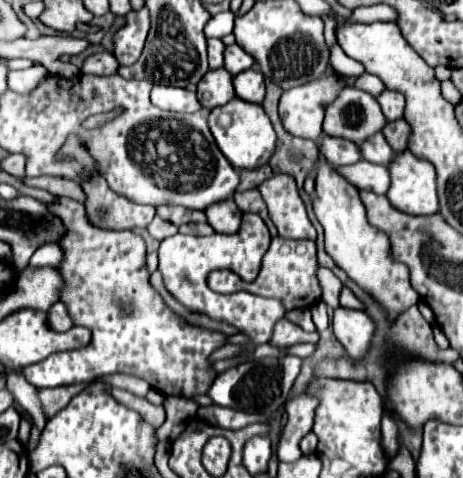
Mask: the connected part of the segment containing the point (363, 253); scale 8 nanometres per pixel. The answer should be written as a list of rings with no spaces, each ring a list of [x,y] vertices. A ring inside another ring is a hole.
[[[318,155],[314,171],[316,171],[316,193],[312,201],[316,219],[324,227],[326,251],[336,261],[336,265],[342,267],[352,277],[352,281],[362,285],[364,291],[374,295],[374,299],[378,299],[394,319],[398,313],[418,303],[420,299],[420,295],[410,285],[408,267],[392,261],[388,235],[368,225],[358,189],[350,185],[350,181],[346,181],[342,175],[338,175],[338,171],[332,165],[328,165],[322,155]]]

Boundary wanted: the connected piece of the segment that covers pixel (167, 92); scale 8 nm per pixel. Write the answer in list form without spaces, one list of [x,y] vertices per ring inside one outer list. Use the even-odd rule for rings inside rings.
[[[166,85],[152,87],[152,103],[166,111],[186,111],[186,113],[194,113],[198,107],[202,107],[196,99],[196,93]]]

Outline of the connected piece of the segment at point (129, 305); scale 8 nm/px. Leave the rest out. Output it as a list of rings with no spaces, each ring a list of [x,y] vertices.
[[[58,197],[58,201],[50,205],[50,211],[54,211],[68,229],[60,241],[66,257],[58,267],[66,279],[62,301],[68,305],[74,325],[92,331],[92,341],[82,349],[54,353],[28,367],[6,367],[4,375],[6,371],[20,371],[34,387],[58,387],[90,383],[112,373],[128,373],[146,379],[150,387],[162,395],[192,399],[194,395],[208,393],[216,377],[210,369],[208,355],[222,347],[226,337],[210,329],[188,325],[164,305],[148,281],[144,239],[132,231],[112,231],[90,225],[84,205],[68,197]]]

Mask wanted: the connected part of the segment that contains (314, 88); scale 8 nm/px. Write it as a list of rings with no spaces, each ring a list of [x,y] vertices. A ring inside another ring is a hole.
[[[324,73],[322,77],[316,77],[314,81],[308,81],[306,85],[298,85],[294,89],[284,91],[280,97],[280,119],[284,123],[284,129],[288,133],[294,133],[296,137],[306,137],[306,139],[316,141],[324,133],[322,119],[326,113],[326,105],[330,105],[344,87],[346,87],[346,83],[342,77]]]

